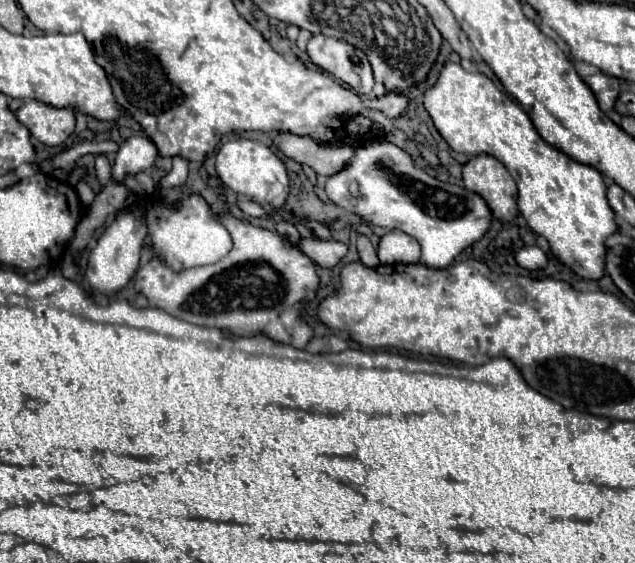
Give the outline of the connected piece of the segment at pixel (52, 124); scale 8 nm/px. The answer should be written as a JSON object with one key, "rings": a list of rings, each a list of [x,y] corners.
{"rings":[[[38,100],[24,102],[16,110],[16,118],[30,134],[46,146],[60,146],[74,132],[74,112],[68,108],[52,108]]]}

